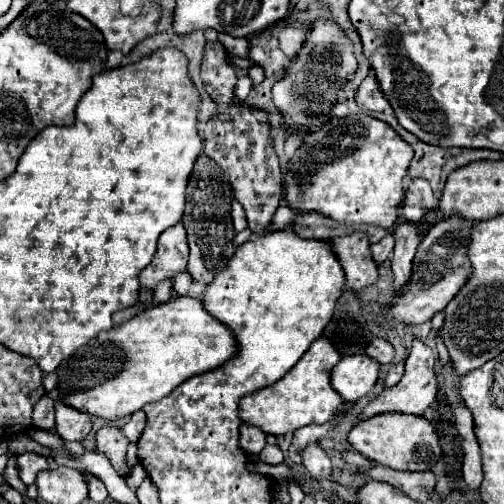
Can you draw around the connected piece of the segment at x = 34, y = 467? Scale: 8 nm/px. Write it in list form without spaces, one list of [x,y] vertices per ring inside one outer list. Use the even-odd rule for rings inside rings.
[[[29,452],[23,456],[17,456],[17,472],[25,486],[33,484],[37,472],[41,472],[41,470],[47,470],[47,458],[41,458],[41,456],[29,454]]]

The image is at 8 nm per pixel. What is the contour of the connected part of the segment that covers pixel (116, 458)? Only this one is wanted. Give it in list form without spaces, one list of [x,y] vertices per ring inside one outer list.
[[[101,428],[97,432],[97,444],[95,444],[95,450],[105,454],[111,462],[111,466],[115,468],[115,472],[119,476],[127,476],[129,474],[129,468],[127,468],[127,446],[129,446],[129,440],[121,434],[119,428]]]

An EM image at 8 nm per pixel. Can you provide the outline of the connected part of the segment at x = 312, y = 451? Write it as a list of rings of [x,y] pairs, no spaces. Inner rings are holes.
[[[309,444],[301,450],[303,466],[313,478],[331,478],[331,460],[319,444]]]

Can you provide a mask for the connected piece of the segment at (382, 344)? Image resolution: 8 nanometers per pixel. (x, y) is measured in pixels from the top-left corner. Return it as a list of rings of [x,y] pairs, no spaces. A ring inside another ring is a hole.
[[[371,338],[367,348],[365,348],[365,356],[373,358],[379,364],[393,362],[393,354],[395,354],[395,348],[387,340],[383,340],[383,338]]]

